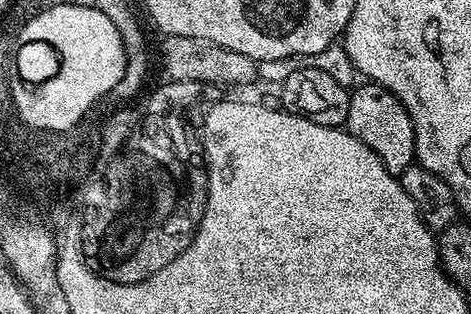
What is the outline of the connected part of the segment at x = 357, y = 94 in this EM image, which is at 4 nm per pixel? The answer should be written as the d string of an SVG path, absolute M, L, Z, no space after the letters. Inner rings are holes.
M364 82L361 88L353 87L351 94L346 131L358 138L358 142L366 142L366 146L370 146L370 150L374 150L378 158L382 158L382 166L386 166L392 176L399 178L416 158L414 126L410 114L404 109L402 102L381 84Z

